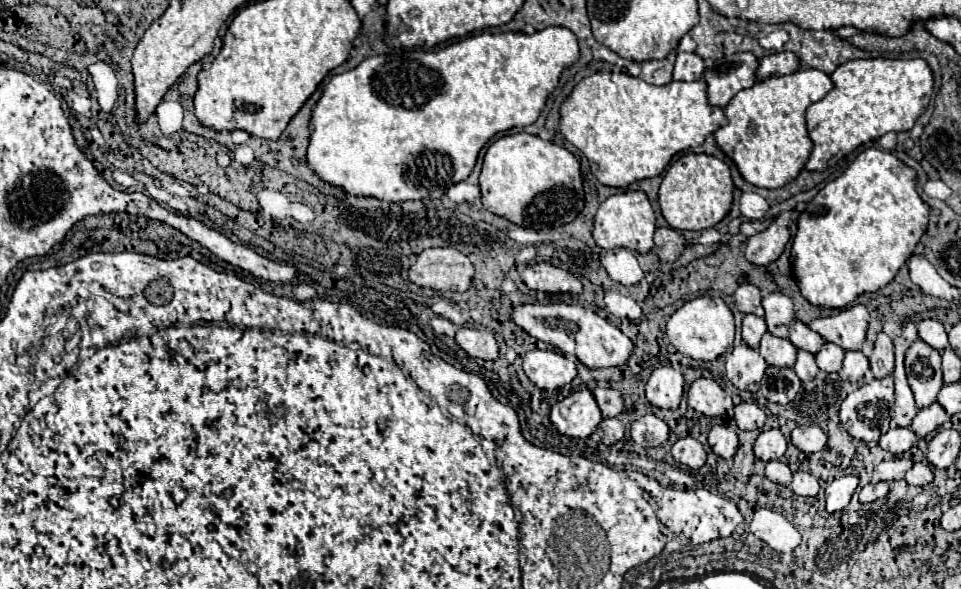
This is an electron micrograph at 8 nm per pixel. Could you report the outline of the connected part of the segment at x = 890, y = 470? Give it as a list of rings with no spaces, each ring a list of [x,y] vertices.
[[[890,458],[890,460],[882,460],[880,464],[876,464],[874,468],[874,474],[872,474],[872,482],[880,482],[880,480],[886,480],[886,482],[892,482],[892,480],[900,480],[904,478],[906,470],[910,470],[912,466],[912,460],[906,460],[906,458]]]

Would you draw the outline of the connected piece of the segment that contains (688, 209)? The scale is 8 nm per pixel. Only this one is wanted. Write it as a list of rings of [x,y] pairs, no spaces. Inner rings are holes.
[[[684,154],[668,170],[660,184],[662,216],[674,230],[706,230],[716,226],[732,206],[734,182],[726,162],[710,154]]]

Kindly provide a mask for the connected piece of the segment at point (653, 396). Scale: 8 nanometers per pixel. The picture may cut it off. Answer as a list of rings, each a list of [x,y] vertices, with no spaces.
[[[658,366],[646,384],[646,398],[658,408],[678,408],[684,392],[684,376],[672,366]]]

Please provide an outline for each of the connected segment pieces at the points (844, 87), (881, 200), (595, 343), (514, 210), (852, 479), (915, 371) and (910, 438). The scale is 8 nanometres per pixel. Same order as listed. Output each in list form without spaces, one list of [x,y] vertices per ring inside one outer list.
[[[850,60],[830,76],[834,88],[806,112],[808,134],[814,150],[806,170],[826,170],[848,156],[854,148],[876,140],[888,132],[906,132],[924,114],[934,94],[934,74],[926,60]]]
[[[868,148],[868,150],[862,150],[858,154],[858,158],[848,166],[848,170],[838,176],[836,180],[828,182],[818,194],[816,198],[808,204],[808,208],[800,214],[798,218],[798,232],[796,232],[796,238],[794,238],[794,244],[792,244],[792,266],[794,266],[794,276],[798,280],[798,286],[800,286],[800,292],[802,296],[816,304],[816,306],[824,306],[824,308],[846,308],[848,304],[852,304],[856,300],[856,296],[864,294],[864,292],[876,292],[880,288],[884,288],[886,284],[890,284],[894,280],[894,276],[898,274],[898,270],[904,266],[904,262],[912,256],[916,244],[920,242],[922,234],[926,232],[926,226],[928,226],[928,218],[930,218],[930,208],[926,208],[926,202],[920,198],[920,194],[916,192],[916,184],[918,184],[918,174],[914,168],[906,166],[902,160],[896,158],[896,154],[888,152],[888,150],[880,150],[880,148]]]
[[[516,304],[512,306],[512,320],[530,336],[556,346],[564,354],[576,356],[588,368],[620,366],[632,354],[632,342],[622,330],[608,324],[594,310],[578,304]]]
[[[526,132],[508,134],[490,144],[480,172],[480,190],[484,208],[532,230],[564,226],[584,210],[578,158],[564,146]]]
[[[840,476],[826,488],[826,510],[836,512],[844,510],[858,488],[858,476]]]
[[[916,340],[906,352],[906,376],[914,392],[918,408],[936,402],[936,394],[944,386],[940,370],[940,352],[924,340]]]
[[[890,428],[880,436],[880,446],[892,454],[902,454],[918,442],[918,436],[910,428]]]

